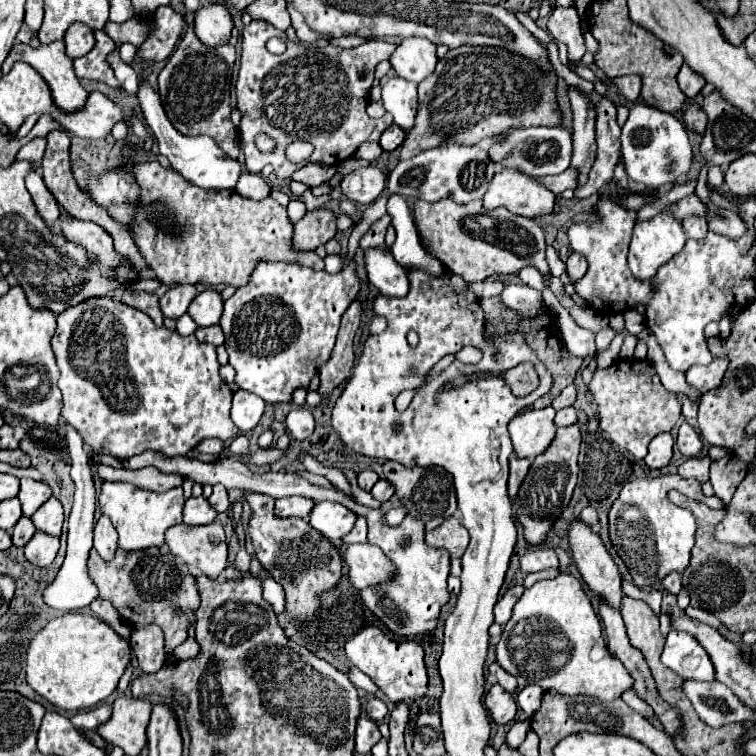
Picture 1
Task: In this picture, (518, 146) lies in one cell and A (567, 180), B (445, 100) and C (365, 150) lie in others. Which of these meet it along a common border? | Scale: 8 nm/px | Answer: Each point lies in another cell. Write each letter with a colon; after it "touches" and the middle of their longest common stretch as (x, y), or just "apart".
A: touches (553, 174)
B: touches (532, 126)
C: apart

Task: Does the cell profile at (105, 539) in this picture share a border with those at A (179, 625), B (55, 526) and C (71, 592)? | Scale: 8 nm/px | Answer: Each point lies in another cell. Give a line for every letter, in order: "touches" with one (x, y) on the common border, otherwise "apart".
A: touches (105, 558)
B: apart
C: touches (92, 536)

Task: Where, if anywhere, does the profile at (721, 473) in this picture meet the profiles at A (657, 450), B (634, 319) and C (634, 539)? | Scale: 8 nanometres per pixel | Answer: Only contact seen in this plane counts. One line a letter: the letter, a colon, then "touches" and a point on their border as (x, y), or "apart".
A: apart
B: apart
C: touches (719, 499)

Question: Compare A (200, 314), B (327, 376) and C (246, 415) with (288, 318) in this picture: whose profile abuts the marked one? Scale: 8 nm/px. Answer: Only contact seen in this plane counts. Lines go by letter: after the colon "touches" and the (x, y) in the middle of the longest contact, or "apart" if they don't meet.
A: touches (222, 312)
B: touches (336, 337)
C: touches (254, 394)

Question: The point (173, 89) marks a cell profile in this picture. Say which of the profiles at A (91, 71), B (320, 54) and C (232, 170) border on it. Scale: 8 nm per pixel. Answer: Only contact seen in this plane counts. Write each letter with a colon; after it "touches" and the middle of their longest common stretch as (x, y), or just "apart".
A: apart
B: touches (239, 136)
C: touches (188, 135)

